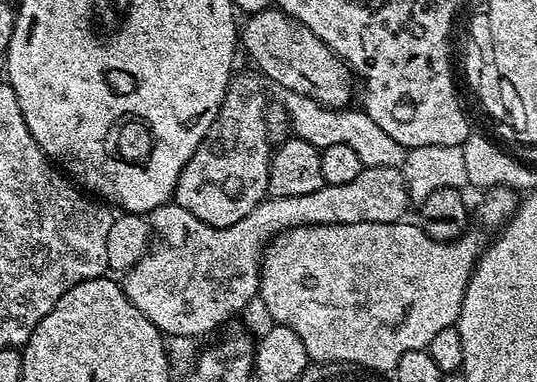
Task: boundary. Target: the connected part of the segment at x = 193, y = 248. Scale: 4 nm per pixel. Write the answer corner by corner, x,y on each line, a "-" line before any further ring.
369,166
364,168
349,184
323,185
317,192
306,196
266,197
237,224
217,228
197,220
193,212
185,212
176,202
169,201
151,211
149,221
155,239
146,254
122,275
121,285
125,296
157,327
171,338
198,339
198,334
207,334
210,330
239,314
259,293
259,272
261,269
261,251
265,243
281,230
291,230
294,226
320,226
321,224
361,224
376,222
389,224
398,222
409,207
407,185
400,167
385,168

